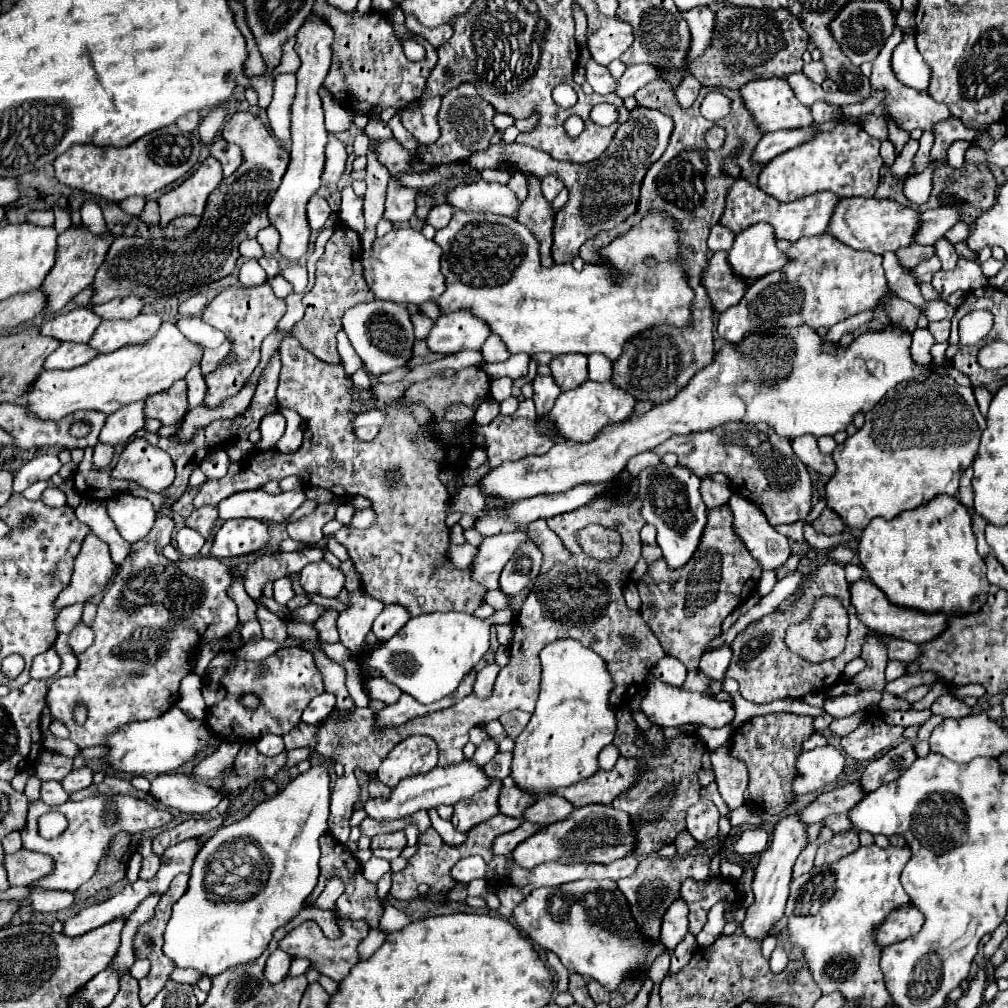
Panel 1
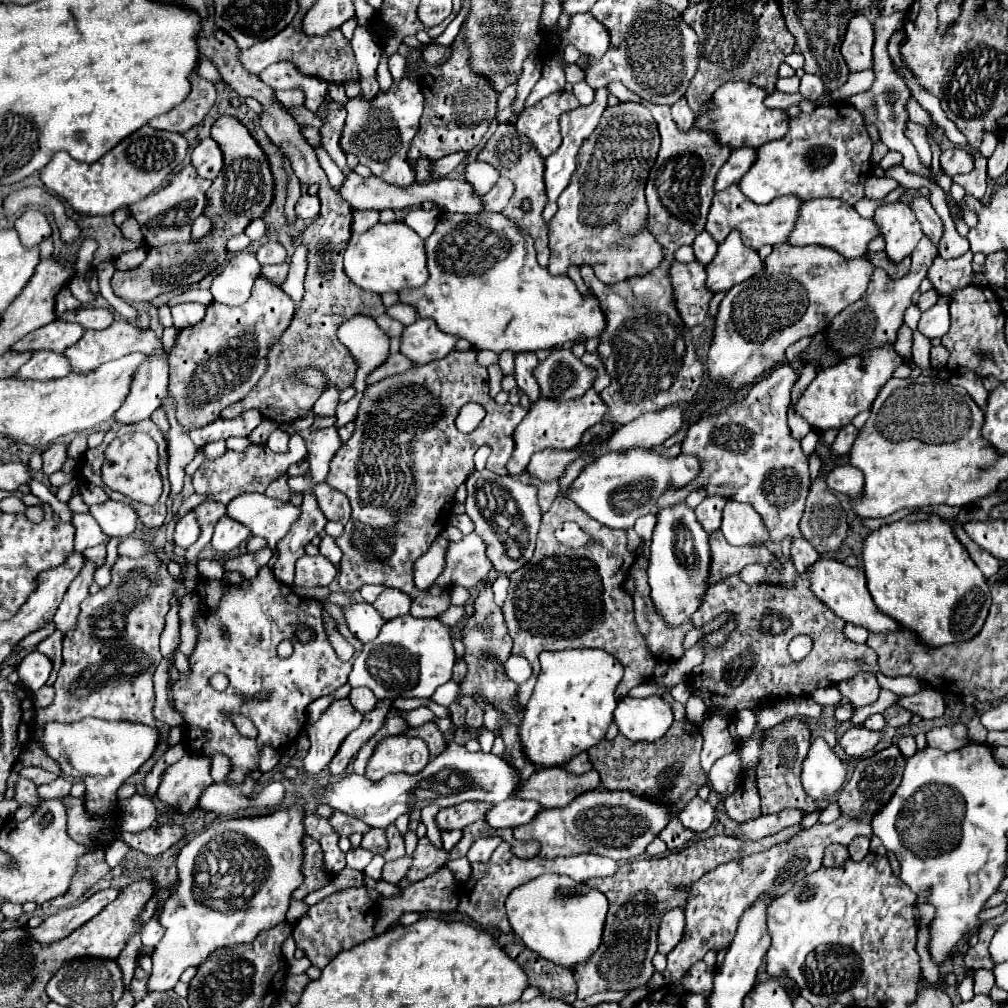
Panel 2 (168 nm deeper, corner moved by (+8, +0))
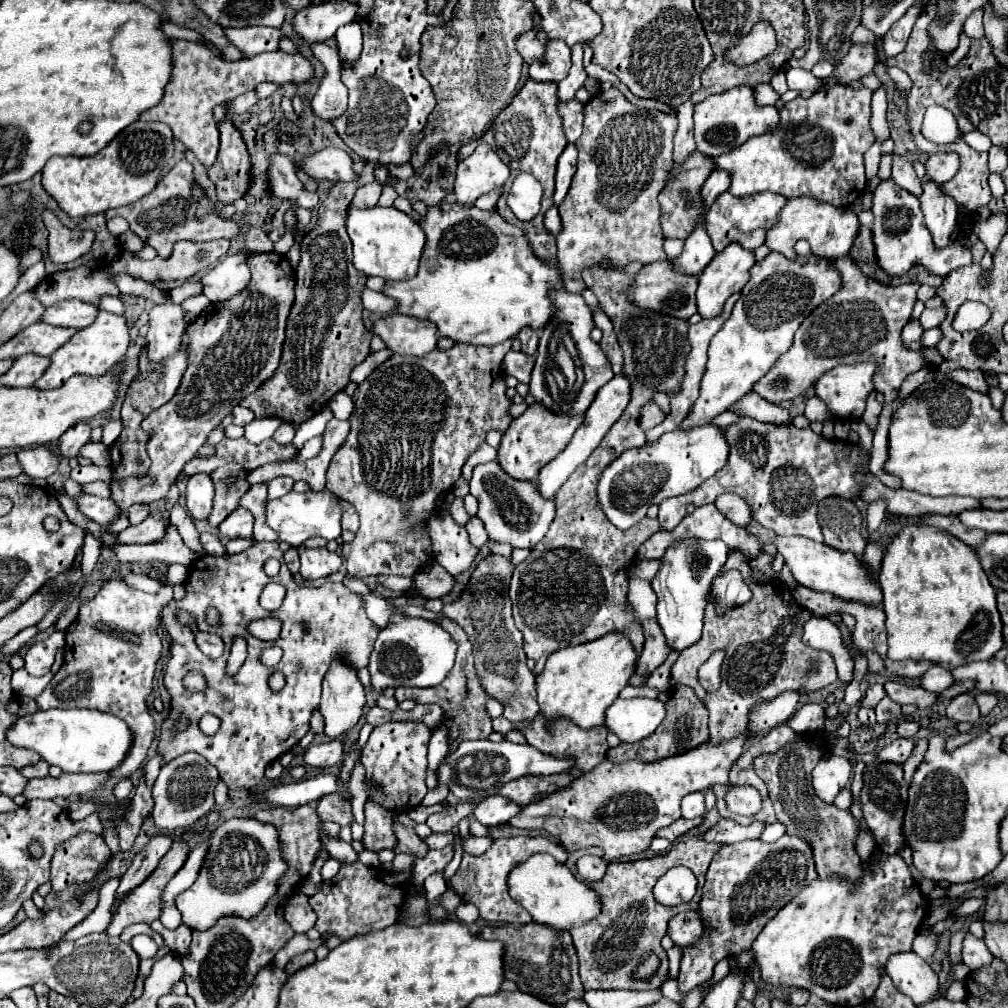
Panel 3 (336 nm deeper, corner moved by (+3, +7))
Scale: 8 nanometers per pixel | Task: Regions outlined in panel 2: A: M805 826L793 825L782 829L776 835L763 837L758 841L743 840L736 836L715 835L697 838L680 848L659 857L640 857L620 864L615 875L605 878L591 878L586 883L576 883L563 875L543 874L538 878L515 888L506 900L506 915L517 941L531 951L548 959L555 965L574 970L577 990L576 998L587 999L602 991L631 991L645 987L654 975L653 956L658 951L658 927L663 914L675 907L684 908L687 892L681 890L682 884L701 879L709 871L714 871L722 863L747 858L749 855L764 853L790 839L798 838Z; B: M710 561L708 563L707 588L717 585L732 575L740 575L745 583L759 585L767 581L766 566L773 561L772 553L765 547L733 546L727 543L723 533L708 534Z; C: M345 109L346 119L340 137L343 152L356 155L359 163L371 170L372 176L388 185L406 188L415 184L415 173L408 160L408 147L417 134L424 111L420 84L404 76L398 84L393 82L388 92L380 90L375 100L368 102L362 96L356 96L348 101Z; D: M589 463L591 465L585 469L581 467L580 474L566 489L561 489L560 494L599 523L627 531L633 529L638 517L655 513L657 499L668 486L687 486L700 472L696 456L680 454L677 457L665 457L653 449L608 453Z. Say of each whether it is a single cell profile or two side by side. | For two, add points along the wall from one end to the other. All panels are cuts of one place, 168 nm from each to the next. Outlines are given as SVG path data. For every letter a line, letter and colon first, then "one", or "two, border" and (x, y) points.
A: two, border (586, 883), (606, 896), (607, 913), (601, 945), (588, 962), (578, 965), (574, 970)
B: two, border (765, 566), (755, 561), (748, 564), (739, 574)
C: one
D: one

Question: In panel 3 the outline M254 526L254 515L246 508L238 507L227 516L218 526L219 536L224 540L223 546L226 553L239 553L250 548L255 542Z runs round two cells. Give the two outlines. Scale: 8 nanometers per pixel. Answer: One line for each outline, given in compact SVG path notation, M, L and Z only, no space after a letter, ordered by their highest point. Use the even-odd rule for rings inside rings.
M238 507L218 526L219 536L222 540L252 538L254 526L255 519L252 512L246 508Z
M253 537L239 538L233 540L227 539L224 540L223 546L224 549L226 549L226 553L234 554L247 550L247 548L250 548L250 546L252 546L253 542L255 542L255 539Z

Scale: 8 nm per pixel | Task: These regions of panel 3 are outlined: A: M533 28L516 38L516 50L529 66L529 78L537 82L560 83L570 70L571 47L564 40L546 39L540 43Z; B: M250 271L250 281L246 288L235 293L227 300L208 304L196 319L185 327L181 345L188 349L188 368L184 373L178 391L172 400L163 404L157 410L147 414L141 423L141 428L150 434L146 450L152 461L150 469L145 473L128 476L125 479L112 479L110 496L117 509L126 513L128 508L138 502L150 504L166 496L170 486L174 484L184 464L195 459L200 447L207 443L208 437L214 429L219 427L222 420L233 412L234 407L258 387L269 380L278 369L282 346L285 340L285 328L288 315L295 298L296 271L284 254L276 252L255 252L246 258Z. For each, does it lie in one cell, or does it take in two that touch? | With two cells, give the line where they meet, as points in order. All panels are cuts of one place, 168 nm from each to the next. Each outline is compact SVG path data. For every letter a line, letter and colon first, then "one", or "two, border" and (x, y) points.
A: two, border (545, 43), (543, 54), (534, 59), (529, 65)
B: one

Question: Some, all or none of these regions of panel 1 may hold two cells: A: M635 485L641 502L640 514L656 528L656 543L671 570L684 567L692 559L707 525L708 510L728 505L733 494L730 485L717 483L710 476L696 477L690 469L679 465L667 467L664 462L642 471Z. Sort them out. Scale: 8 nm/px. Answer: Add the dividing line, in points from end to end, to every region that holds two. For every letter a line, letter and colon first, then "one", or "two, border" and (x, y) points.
A: two, border (700, 478), (699, 491), (707, 510)

